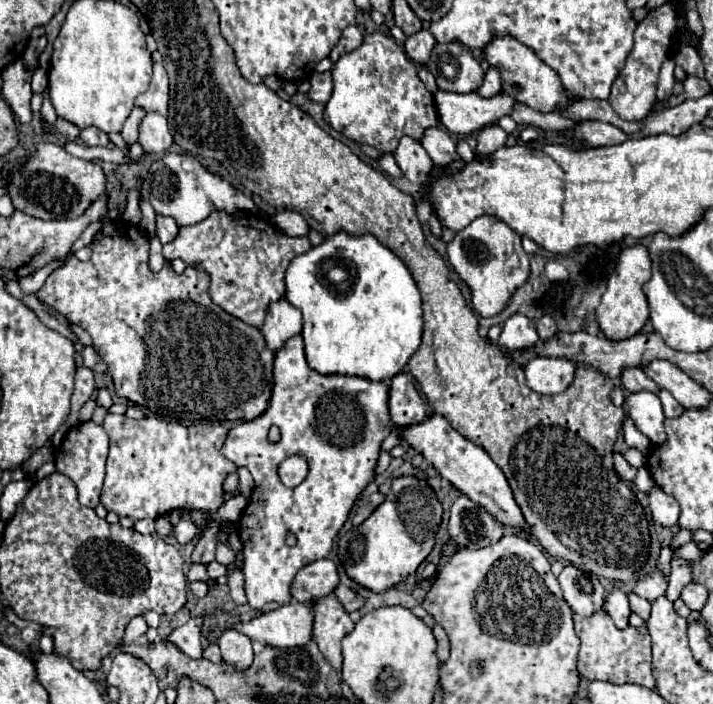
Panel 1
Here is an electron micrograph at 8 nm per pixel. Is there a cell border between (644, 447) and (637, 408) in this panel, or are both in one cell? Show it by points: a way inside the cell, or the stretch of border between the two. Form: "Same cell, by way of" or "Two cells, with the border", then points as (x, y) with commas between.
Two cells, with the border (626, 416), (630, 417), (636, 428), (652, 441), (654, 448)

